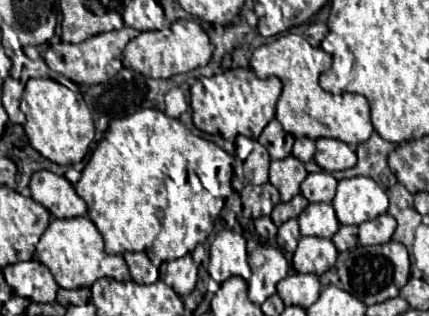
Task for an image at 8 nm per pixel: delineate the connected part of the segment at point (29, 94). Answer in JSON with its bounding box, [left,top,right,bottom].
[20,80,95,164]

